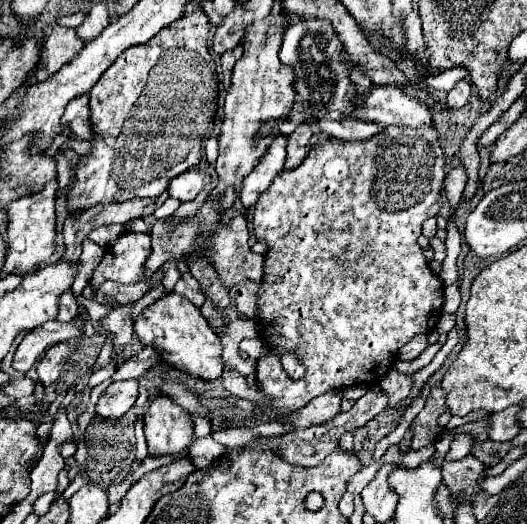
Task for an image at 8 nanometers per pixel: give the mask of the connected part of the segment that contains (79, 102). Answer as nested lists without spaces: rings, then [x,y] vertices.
[[[78,96],[74,98],[62,116],[62,122],[68,124],[68,128],[82,140],[92,140],[92,120],[90,120],[90,106],[88,106],[88,96]]]

